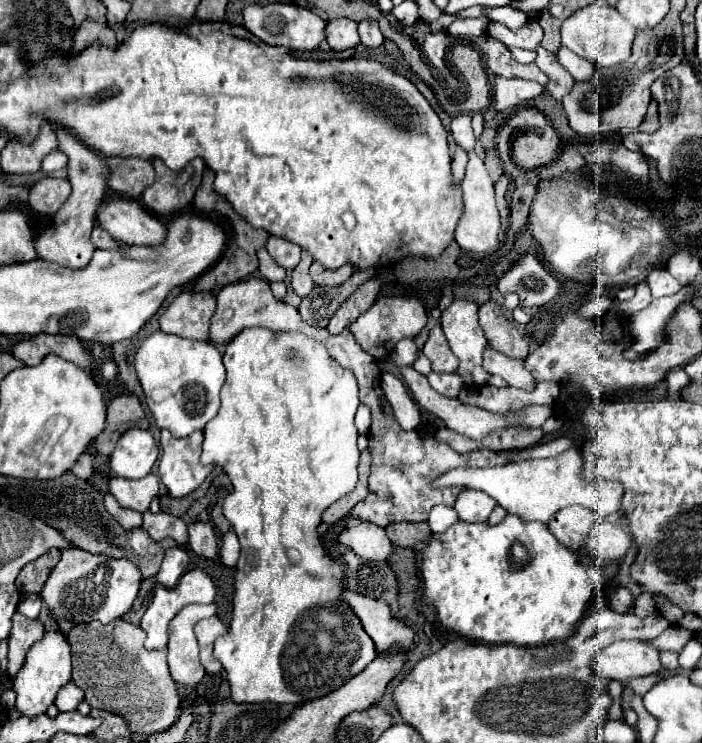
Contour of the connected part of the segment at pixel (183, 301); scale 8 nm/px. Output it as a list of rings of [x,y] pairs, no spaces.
[[[181,292],[161,314],[159,324],[167,334],[177,334],[191,340],[207,340],[209,320],[215,312],[215,296],[211,292]]]

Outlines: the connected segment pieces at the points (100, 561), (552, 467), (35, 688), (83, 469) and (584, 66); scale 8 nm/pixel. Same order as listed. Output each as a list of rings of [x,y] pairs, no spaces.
[[[69,548],[61,550],[61,560],[51,570],[39,596],[47,604],[53,620],[65,618],[73,624],[81,624],[97,618],[99,622],[109,624],[131,610],[141,582],[143,576],[131,560],[115,560],[105,554],[89,554],[79,548]]]
[[[575,448],[555,456],[555,458],[539,458],[539,460],[521,460],[507,462],[503,466],[489,468],[457,468],[439,476],[433,488],[473,488],[487,492],[499,506],[503,506],[509,514],[519,516],[521,520],[533,520],[547,524],[551,516],[567,506],[583,506],[591,510],[597,518],[605,518],[619,510],[619,502],[623,496],[623,488],[617,482],[597,482],[589,484],[581,478],[581,456]]]
[[[49,630],[43,640],[33,644],[27,652],[25,664],[13,680],[13,690],[17,692],[17,710],[21,716],[35,718],[47,712],[47,708],[55,702],[55,696],[63,686],[71,682],[71,652],[67,638],[59,630]]]
[[[83,454],[79,456],[79,460],[73,464],[71,472],[83,480],[87,480],[91,474],[93,474],[93,466],[91,466],[91,456],[89,454]]]
[[[563,46],[559,48],[557,58],[559,58],[561,66],[567,68],[569,74],[571,74],[577,82],[587,82],[587,80],[591,80],[591,74],[595,72],[595,66],[593,66],[591,62],[579,58],[577,54],[573,54],[571,50],[567,50],[567,48],[563,48]]]

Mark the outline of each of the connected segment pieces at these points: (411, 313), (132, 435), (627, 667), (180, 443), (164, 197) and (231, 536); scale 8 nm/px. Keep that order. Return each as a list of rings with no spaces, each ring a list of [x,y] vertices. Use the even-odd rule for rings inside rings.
[[[385,296],[351,324],[351,332],[355,334],[357,344],[367,354],[371,354],[375,360],[383,360],[389,354],[389,350],[397,344],[397,340],[415,338],[423,330],[425,324],[427,324],[427,314],[419,300],[405,298],[405,296]],[[381,312],[385,312],[385,316]]]
[[[131,428],[117,440],[109,458],[109,468],[115,476],[137,480],[151,472],[157,456],[159,448],[151,432],[143,428]]]
[[[641,640],[613,642],[595,654],[591,666],[605,687],[612,680],[625,682],[629,678],[649,676],[661,670],[659,652]]]
[[[161,430],[161,460],[159,480],[165,484],[173,498],[183,498],[203,484],[213,466],[199,462],[203,432],[193,432],[187,438],[173,438],[167,430]]]
[[[155,158],[155,182],[143,190],[141,202],[155,214],[175,214],[185,210],[195,196],[197,186],[201,184],[201,174],[205,168],[203,158],[191,160],[183,170],[173,172],[163,164],[163,160]]]
[[[233,530],[219,534],[219,558],[225,566],[235,566],[239,558],[239,540]]]

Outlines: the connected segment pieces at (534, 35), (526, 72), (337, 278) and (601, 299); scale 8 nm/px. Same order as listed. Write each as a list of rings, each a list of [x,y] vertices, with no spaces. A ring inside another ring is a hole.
[[[489,22],[487,26],[489,36],[493,36],[495,40],[503,42],[507,48],[523,48],[523,50],[535,50],[543,38],[543,30],[537,22],[529,22],[525,28],[521,30],[509,30],[499,22]]]
[[[515,64],[517,68],[519,68],[519,72],[515,74],[515,78],[525,78],[525,80],[533,80],[533,82],[539,82],[539,84],[547,84],[549,82],[549,78],[547,78],[547,74],[545,72],[541,72],[539,70],[539,66],[537,64]]]
[[[313,262],[311,264],[311,278],[317,286],[339,286],[343,284],[345,280],[349,280],[353,274],[353,266],[351,264],[345,264],[337,270],[325,270],[319,262]]]
[[[597,296],[585,303],[585,306],[581,306],[581,312],[587,316],[587,318],[599,318],[603,316],[611,306],[611,300],[607,296]]]

